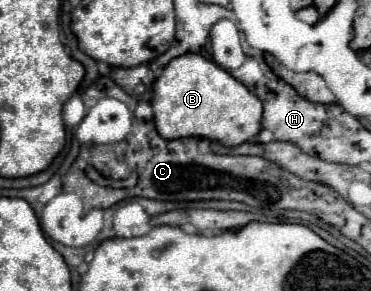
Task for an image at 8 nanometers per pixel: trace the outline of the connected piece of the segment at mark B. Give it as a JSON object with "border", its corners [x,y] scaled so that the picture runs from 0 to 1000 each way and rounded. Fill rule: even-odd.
{"border":[[[547,189],[472,196],[412,292],[412,416],[439,478],[542,471],[612,505],[677,485],[704,450],[709,361],[617,244],[590,237]]]}

